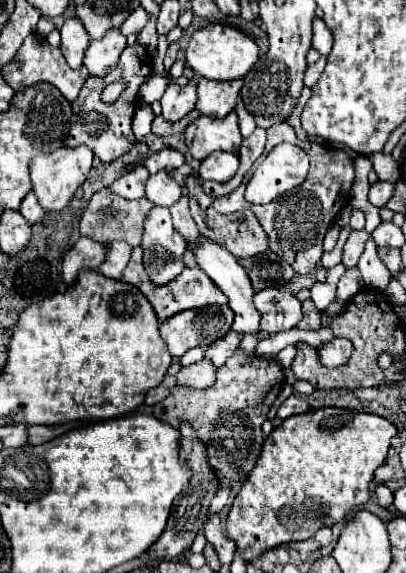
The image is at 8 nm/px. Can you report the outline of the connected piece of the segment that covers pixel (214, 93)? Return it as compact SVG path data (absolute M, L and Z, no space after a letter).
M199 79L197 109L207 117L225 117L235 109L243 79L235 81L209 81Z

